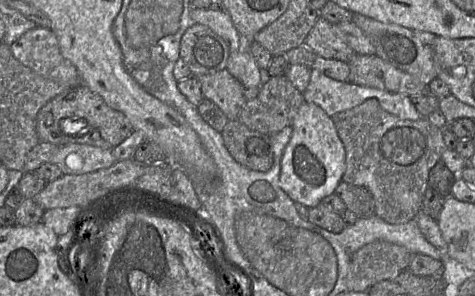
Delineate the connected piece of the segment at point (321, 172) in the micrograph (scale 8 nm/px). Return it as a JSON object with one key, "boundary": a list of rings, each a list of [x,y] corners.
{"boundary":[[[304,102],[292,122],[293,132],[281,159],[279,186],[294,201],[307,208],[317,206],[321,200],[335,192],[346,170],[345,148],[335,124],[326,112],[314,103]]]}

